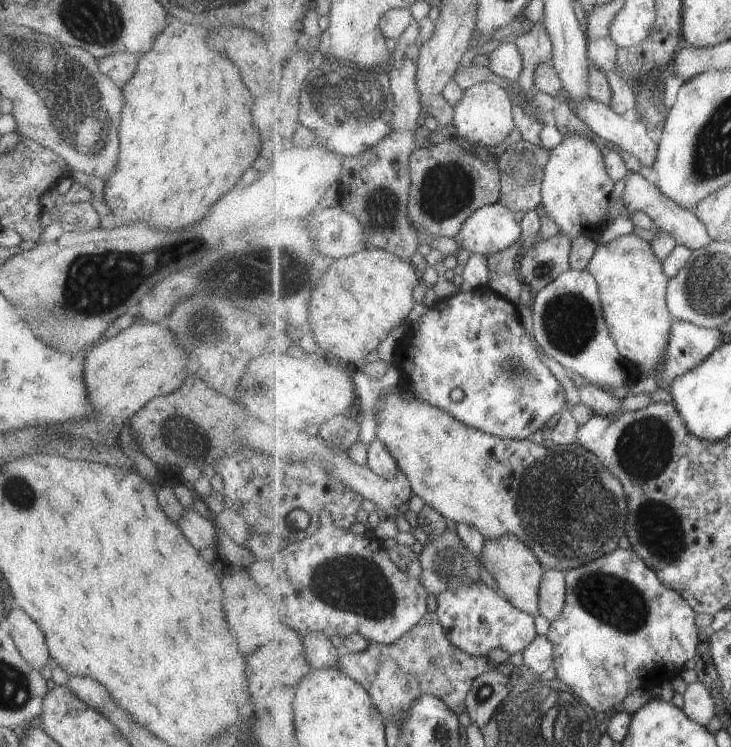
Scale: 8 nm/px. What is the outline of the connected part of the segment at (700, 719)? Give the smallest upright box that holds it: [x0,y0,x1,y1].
[682,681,715,726]

